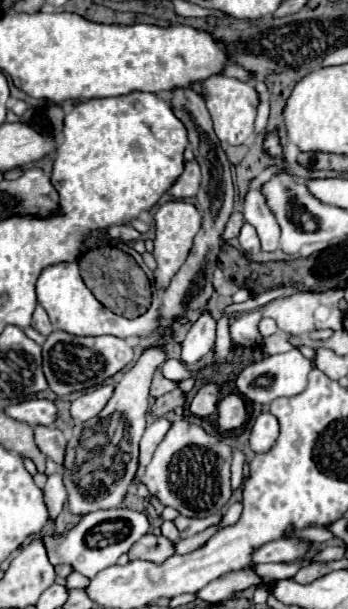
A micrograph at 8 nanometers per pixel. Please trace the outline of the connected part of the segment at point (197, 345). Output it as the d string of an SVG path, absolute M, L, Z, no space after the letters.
M203 313L193 327L189 329L185 341L183 341L183 349L181 349L181 361L191 367L195 365L199 359L203 359L215 345L215 321L209 313Z

